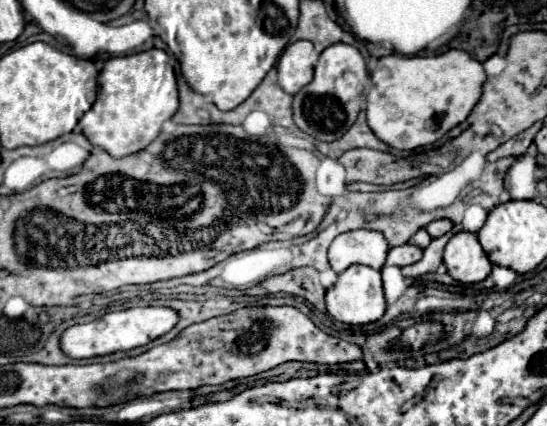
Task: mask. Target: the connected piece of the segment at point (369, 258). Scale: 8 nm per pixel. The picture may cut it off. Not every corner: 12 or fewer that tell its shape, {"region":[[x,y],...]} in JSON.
{"region":[[380,231],[342,233],[328,249],[336,273],[354,263],[382,269],[388,241]]}

